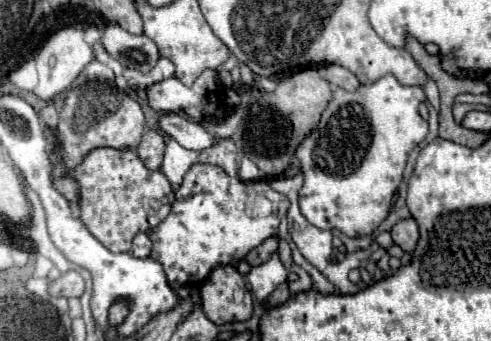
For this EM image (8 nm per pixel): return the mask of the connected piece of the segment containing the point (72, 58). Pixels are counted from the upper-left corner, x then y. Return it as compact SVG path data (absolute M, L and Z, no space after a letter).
M80 25L58 29L44 43L44 47L36 55L36 69L38 69L38 77L40 77L40 83L38 83L38 87L34 91L36 97L42 99L42 101L52 101L56 95L60 95L62 91L70 89L72 81L78 77L82 67L86 67L92 59L94 59L92 47L88 47L84 43L84 29Z

